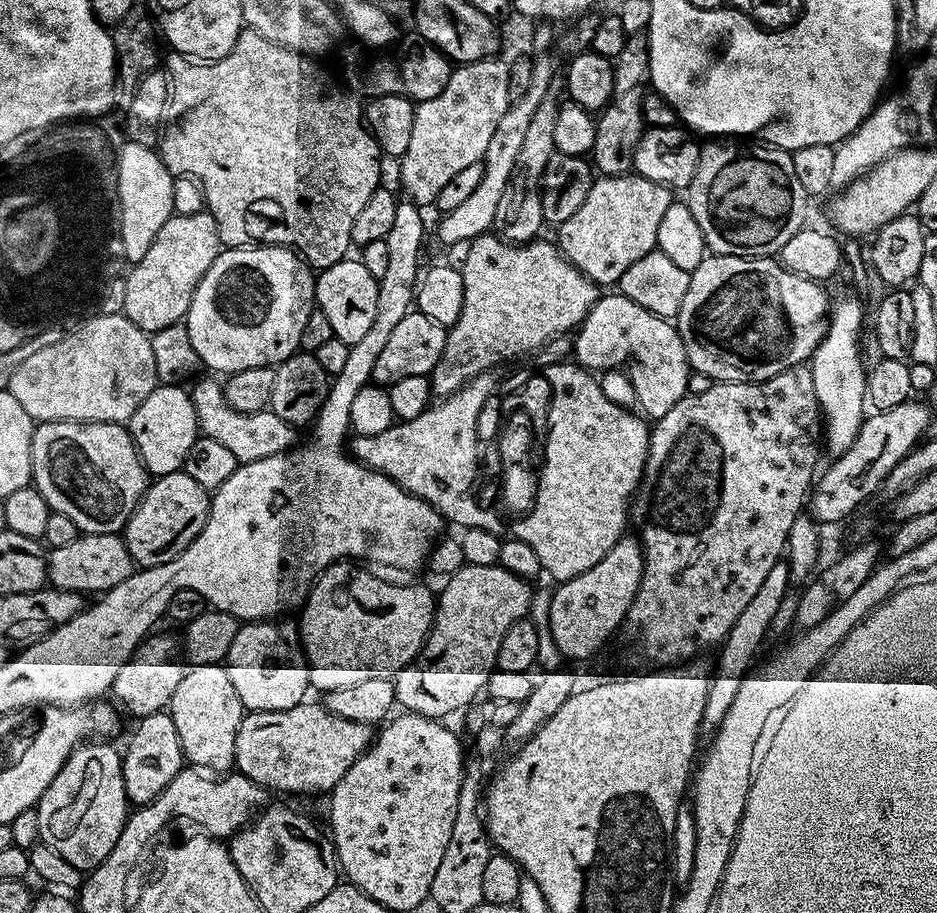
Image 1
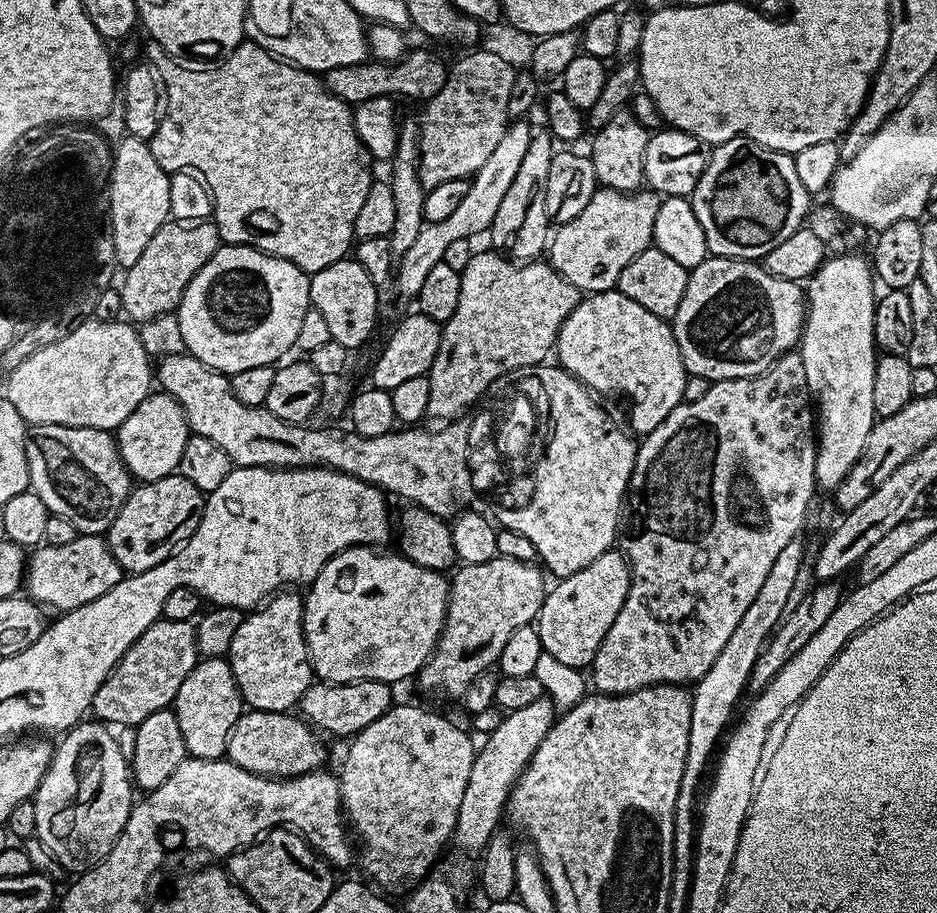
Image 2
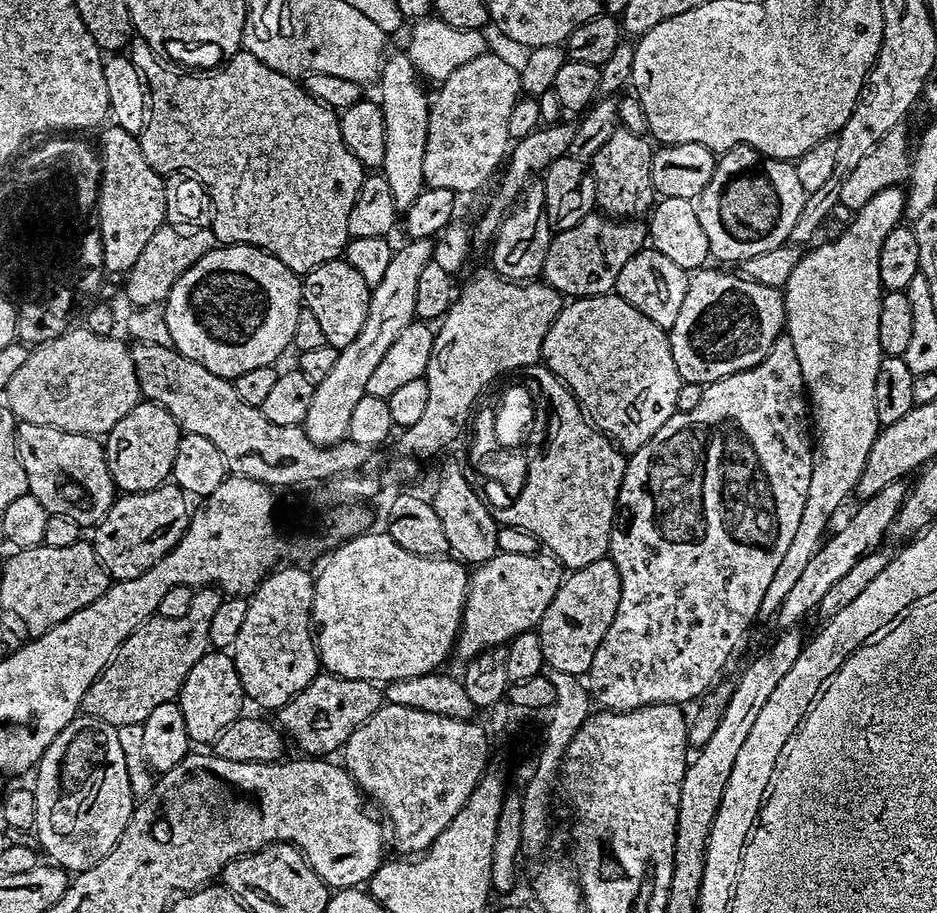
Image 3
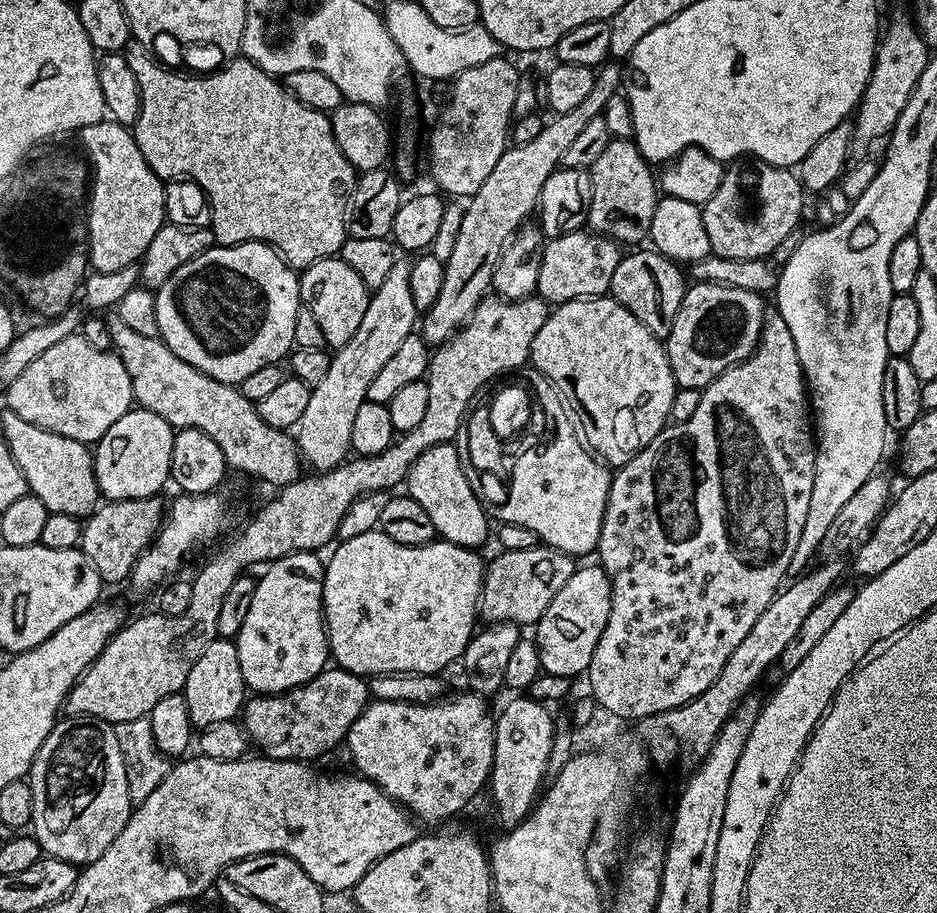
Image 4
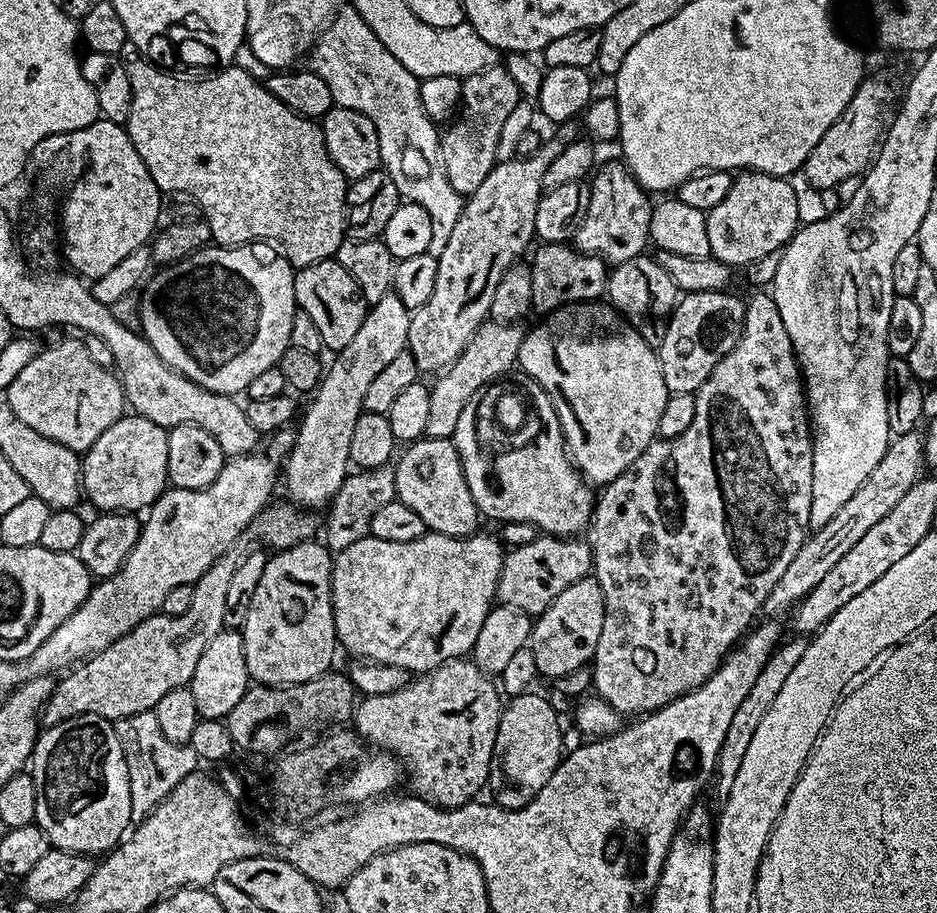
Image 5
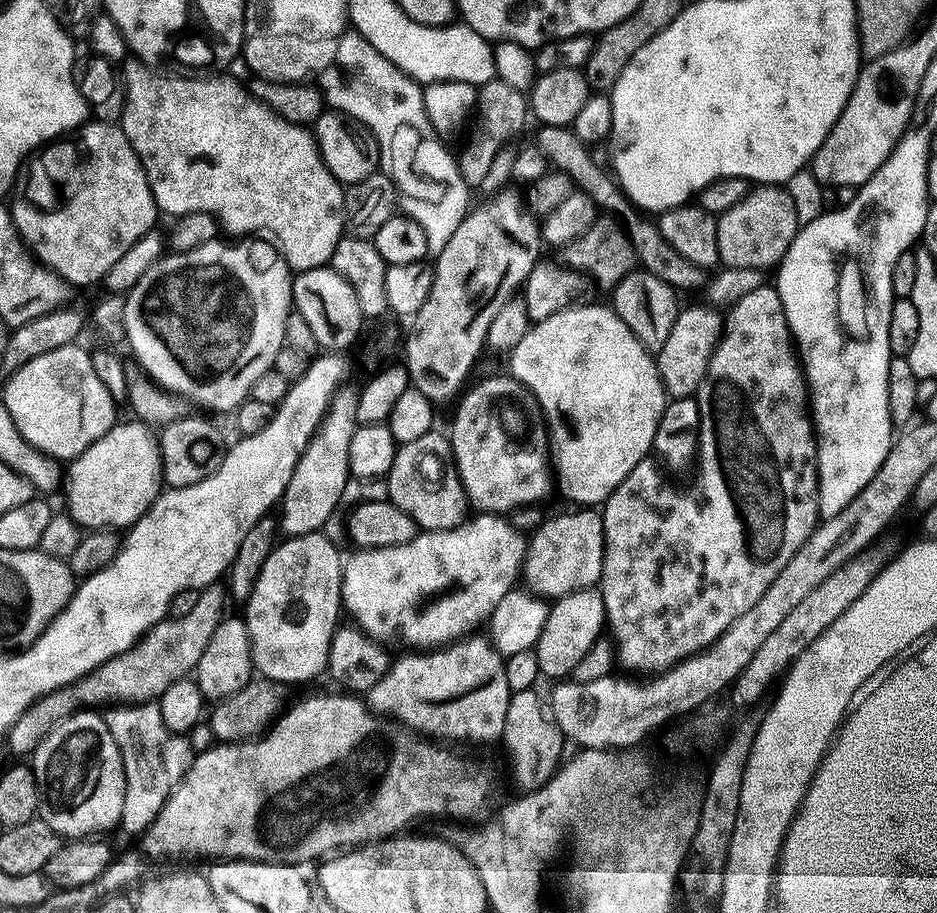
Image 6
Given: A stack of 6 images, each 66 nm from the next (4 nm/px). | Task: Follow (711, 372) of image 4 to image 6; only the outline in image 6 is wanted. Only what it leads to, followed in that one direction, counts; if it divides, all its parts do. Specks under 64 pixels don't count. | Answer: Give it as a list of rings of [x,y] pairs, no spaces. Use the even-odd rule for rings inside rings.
[[[704,302],[694,305],[693,308],[681,307],[670,330],[670,338],[666,338],[666,346],[662,346],[662,350],[655,357],[660,381],[664,383],[665,393],[669,397],[691,397],[699,389],[708,373],[708,364],[712,361],[712,355],[723,337],[725,327],[719,307],[709,306]]]

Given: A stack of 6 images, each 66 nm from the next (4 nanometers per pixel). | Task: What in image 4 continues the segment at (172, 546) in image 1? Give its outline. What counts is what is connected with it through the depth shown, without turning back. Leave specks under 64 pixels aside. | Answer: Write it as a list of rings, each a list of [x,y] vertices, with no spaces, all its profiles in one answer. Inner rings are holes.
[[[159,495],[133,500],[110,500],[101,503],[91,516],[83,521],[79,547],[90,558],[105,585],[120,584],[129,579],[141,554],[152,546],[160,526],[166,519],[166,504]]]

